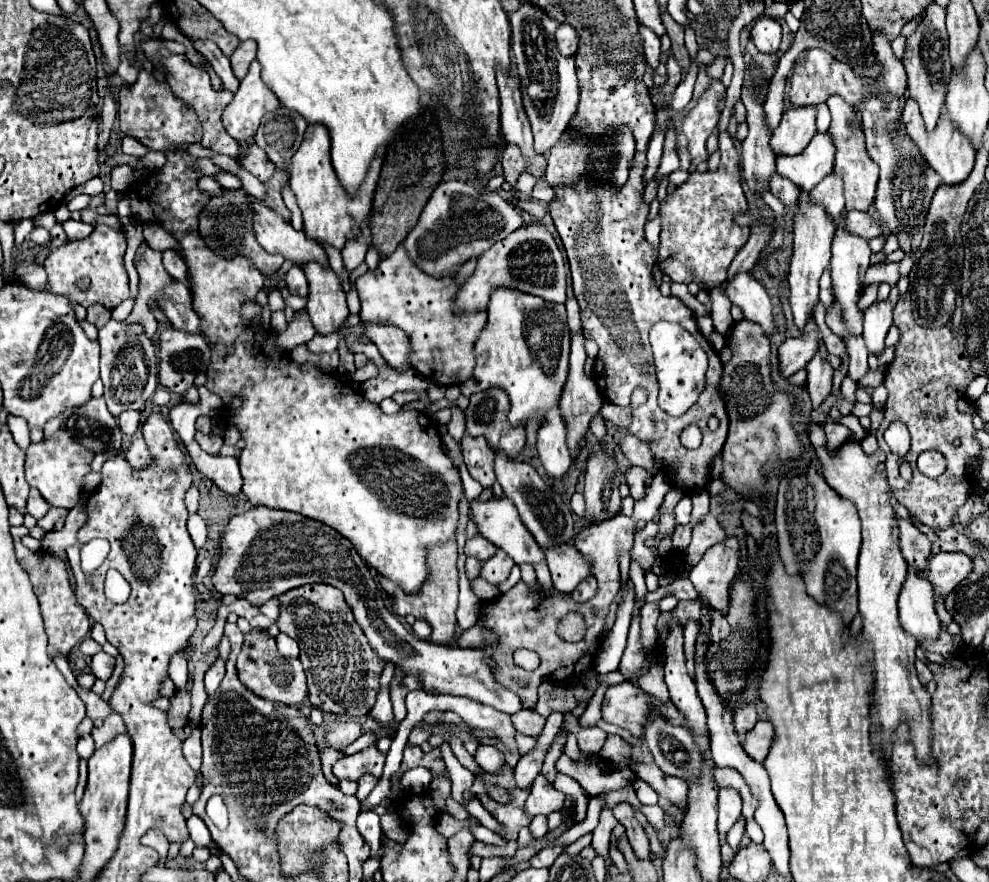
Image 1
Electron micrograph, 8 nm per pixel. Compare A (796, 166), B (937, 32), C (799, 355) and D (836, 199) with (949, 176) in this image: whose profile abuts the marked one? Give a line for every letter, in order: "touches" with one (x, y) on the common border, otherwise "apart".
A: apart
B: touches (922, 115)
C: apart
D: apart

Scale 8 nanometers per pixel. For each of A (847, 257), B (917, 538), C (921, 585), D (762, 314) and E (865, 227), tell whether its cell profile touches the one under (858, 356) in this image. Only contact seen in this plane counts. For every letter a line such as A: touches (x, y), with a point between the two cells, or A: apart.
A: touches (854, 334)
B: apart
C: apart
D: apart
E: apart

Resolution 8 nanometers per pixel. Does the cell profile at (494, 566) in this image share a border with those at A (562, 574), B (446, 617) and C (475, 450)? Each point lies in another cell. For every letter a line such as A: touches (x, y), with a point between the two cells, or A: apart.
A: apart
B: apart
C: apart

